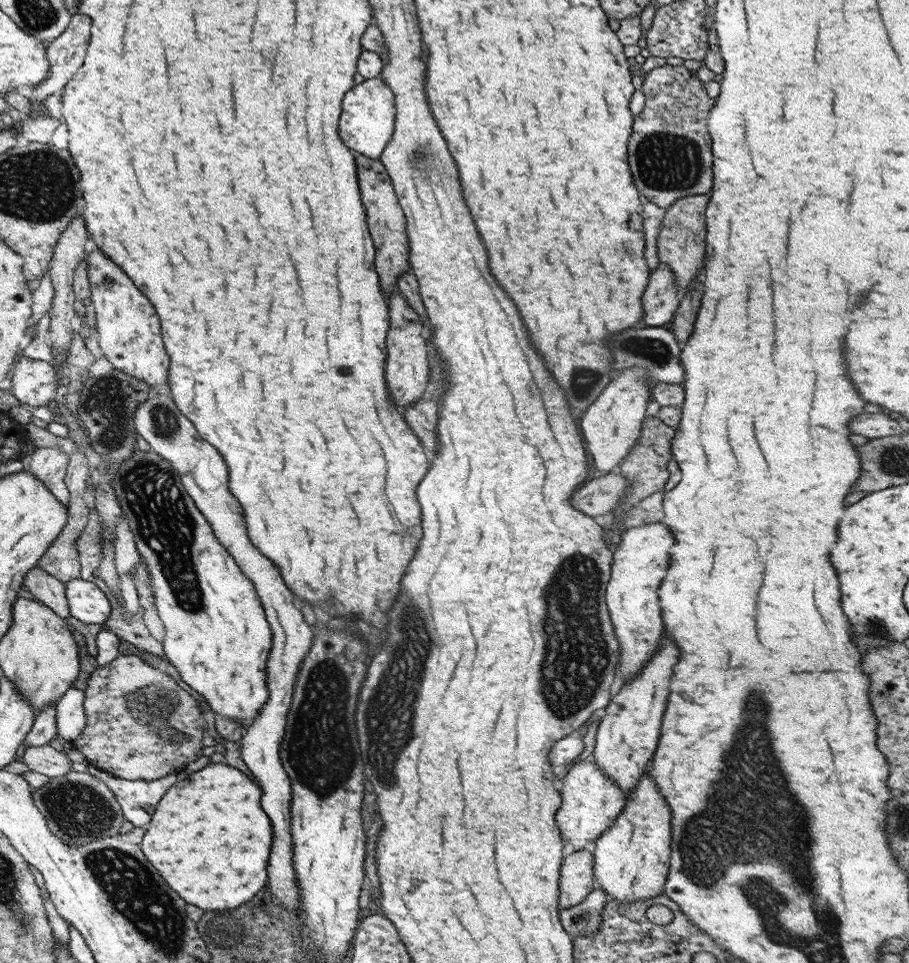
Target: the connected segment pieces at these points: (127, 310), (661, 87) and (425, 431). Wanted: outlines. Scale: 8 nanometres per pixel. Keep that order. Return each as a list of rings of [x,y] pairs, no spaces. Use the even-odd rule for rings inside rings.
[[[100,250],[86,256],[88,263],[88,279],[90,279],[90,299],[92,306],[93,326],[98,336],[97,352],[102,355],[113,368],[138,378],[140,382],[151,388],[168,384],[168,368],[170,357],[163,344],[160,318],[147,296],[136,288],[133,280],[128,278],[116,262],[112,262]]]
[[[666,64],[646,73],[641,90],[646,97],[646,105],[638,116],[633,117],[632,134],[628,139],[628,164],[638,192],[650,202],[666,209],[678,198],[710,193],[714,182],[713,140],[708,132],[706,118],[716,100],[708,96],[704,82],[684,64],[675,67]]]
[[[420,398],[412,406],[406,406],[404,418],[412,432],[419,438],[424,450],[429,455],[436,454],[438,448],[438,437],[436,428],[440,416],[439,405],[434,400]]]

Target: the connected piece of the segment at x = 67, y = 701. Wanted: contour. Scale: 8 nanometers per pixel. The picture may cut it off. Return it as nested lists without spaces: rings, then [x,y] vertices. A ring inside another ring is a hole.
[[[72,686],[62,694],[62,698],[57,702],[57,735],[71,744],[74,740],[78,739],[78,736],[80,736],[85,728],[84,699],[84,691]]]

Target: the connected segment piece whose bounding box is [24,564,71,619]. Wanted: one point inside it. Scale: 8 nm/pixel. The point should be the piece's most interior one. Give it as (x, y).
(45, 588)

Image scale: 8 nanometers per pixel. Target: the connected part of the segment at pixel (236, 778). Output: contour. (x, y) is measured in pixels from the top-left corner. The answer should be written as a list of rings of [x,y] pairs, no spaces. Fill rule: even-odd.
[[[209,763],[210,766],[202,768],[200,772],[192,774],[188,780],[184,782],[178,782],[176,786],[172,786],[164,798],[158,802],[158,808],[156,812],[152,814],[152,824],[148,826],[146,834],[144,834],[144,840],[142,840],[142,850],[144,850],[144,856],[152,862],[152,866],[160,872],[160,876],[168,882],[168,886],[180,896],[184,898],[186,904],[194,904],[202,910],[232,910],[232,908],[238,908],[246,902],[250,902],[264,886],[268,886],[268,876],[266,876],[266,868],[268,868],[268,854],[270,854],[270,842],[272,842],[272,824],[270,824],[270,818],[266,816],[266,812],[262,810],[260,806],[260,796],[262,796],[262,790],[258,788],[258,784],[254,784],[246,774],[242,774],[241,770],[228,766],[226,763]]]

